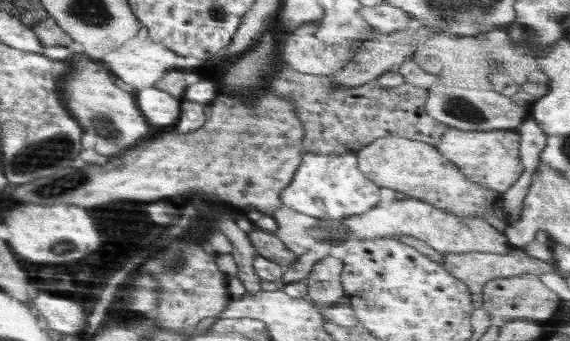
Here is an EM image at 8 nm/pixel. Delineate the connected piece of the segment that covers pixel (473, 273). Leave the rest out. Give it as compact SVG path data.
M514 248L506 254L483 253L472 251L468 254L446 254L442 253L442 268L448 270L459 281L464 282L470 292L471 304L479 308L483 304L483 288L486 282L494 278L512 278L520 274L532 273L542 276L546 272L553 272L553 266L549 266L544 260L527 256L522 248Z

